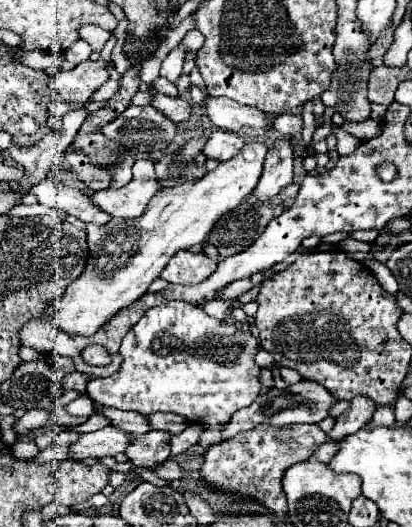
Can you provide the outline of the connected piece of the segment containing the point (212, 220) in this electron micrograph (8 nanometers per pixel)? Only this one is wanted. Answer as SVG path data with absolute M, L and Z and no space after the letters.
M263 142L245 144L237 156L221 162L201 180L161 188L139 218L111 218L105 226L87 224L89 258L85 270L81 278L65 288L65 294L53 304L55 310L45 310L43 316L51 314L55 326L73 338L93 336L117 310L131 306L147 292L149 284L159 278L159 272L177 250L205 242L217 220L235 210L255 190L267 152L269 148Z

